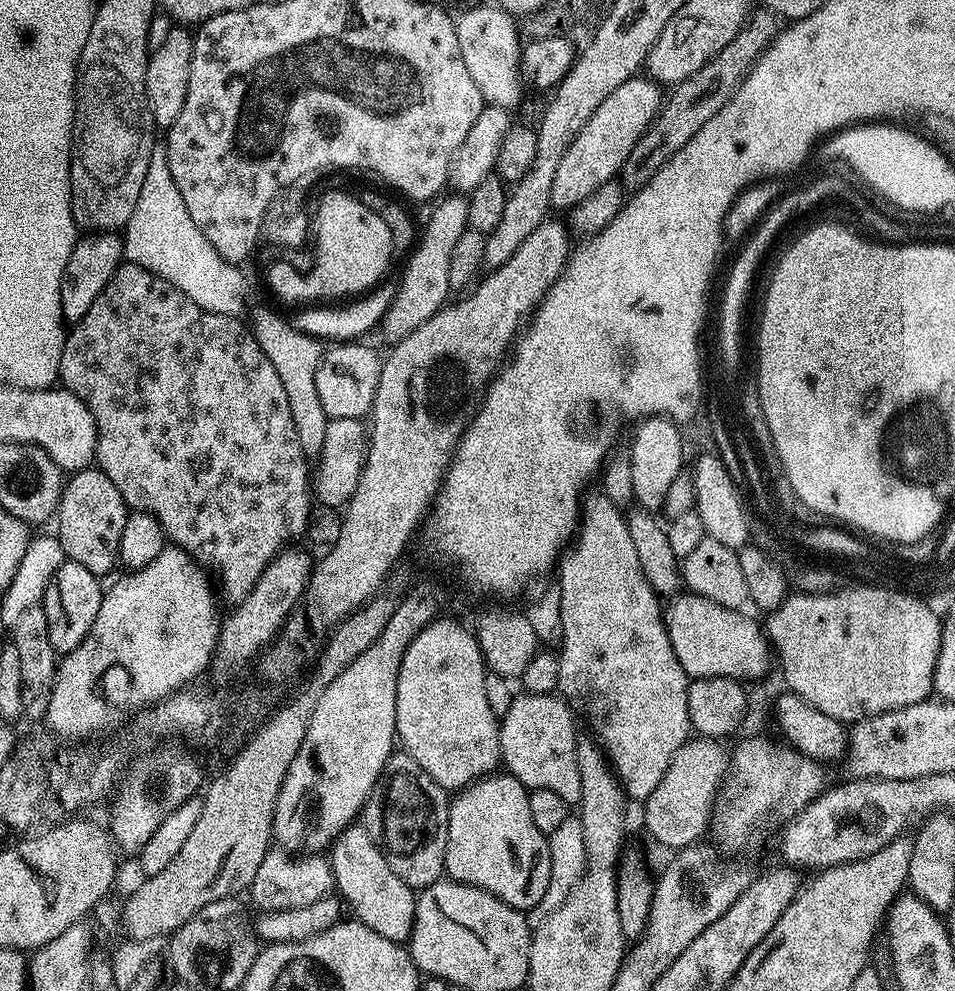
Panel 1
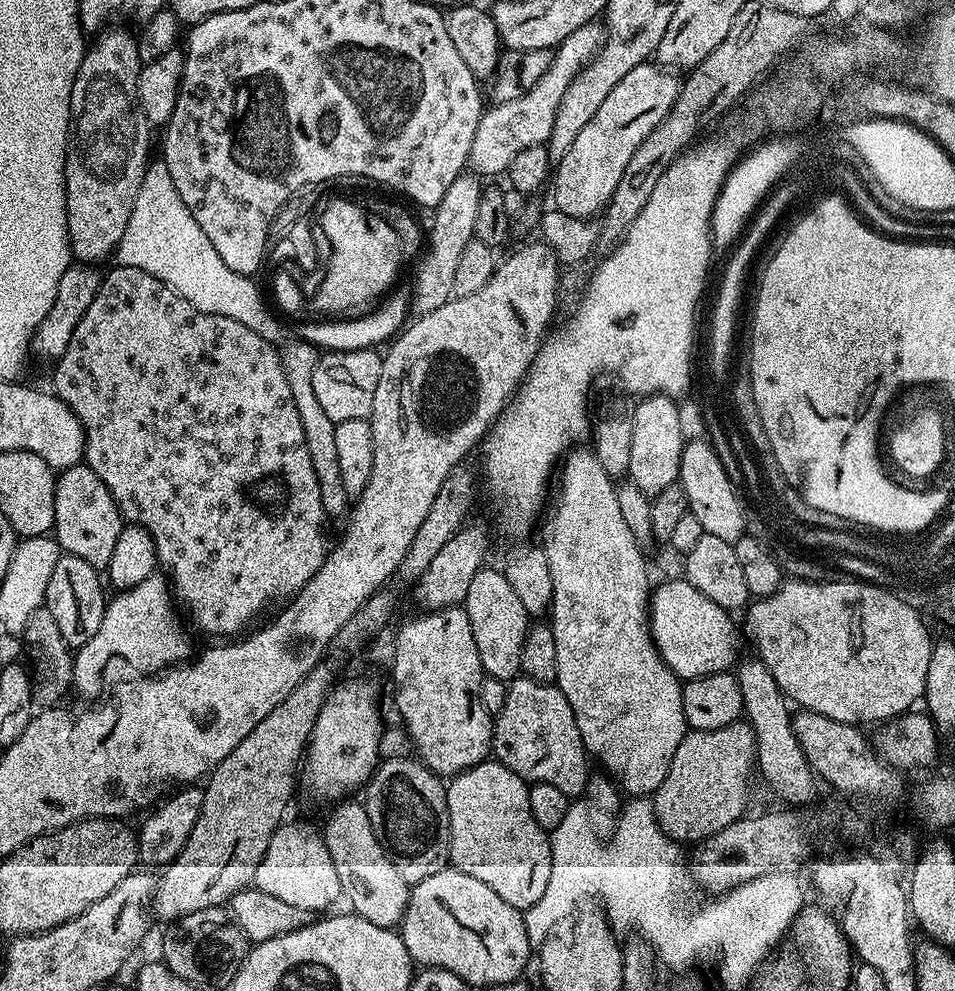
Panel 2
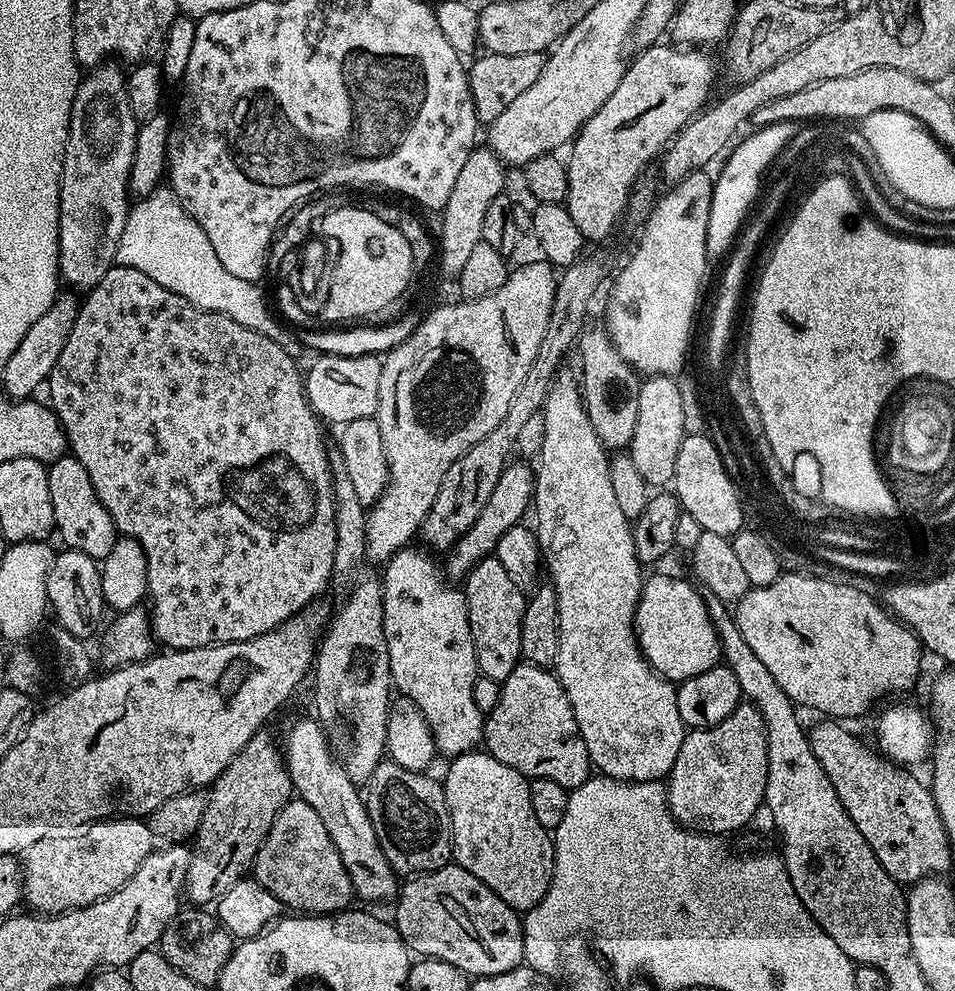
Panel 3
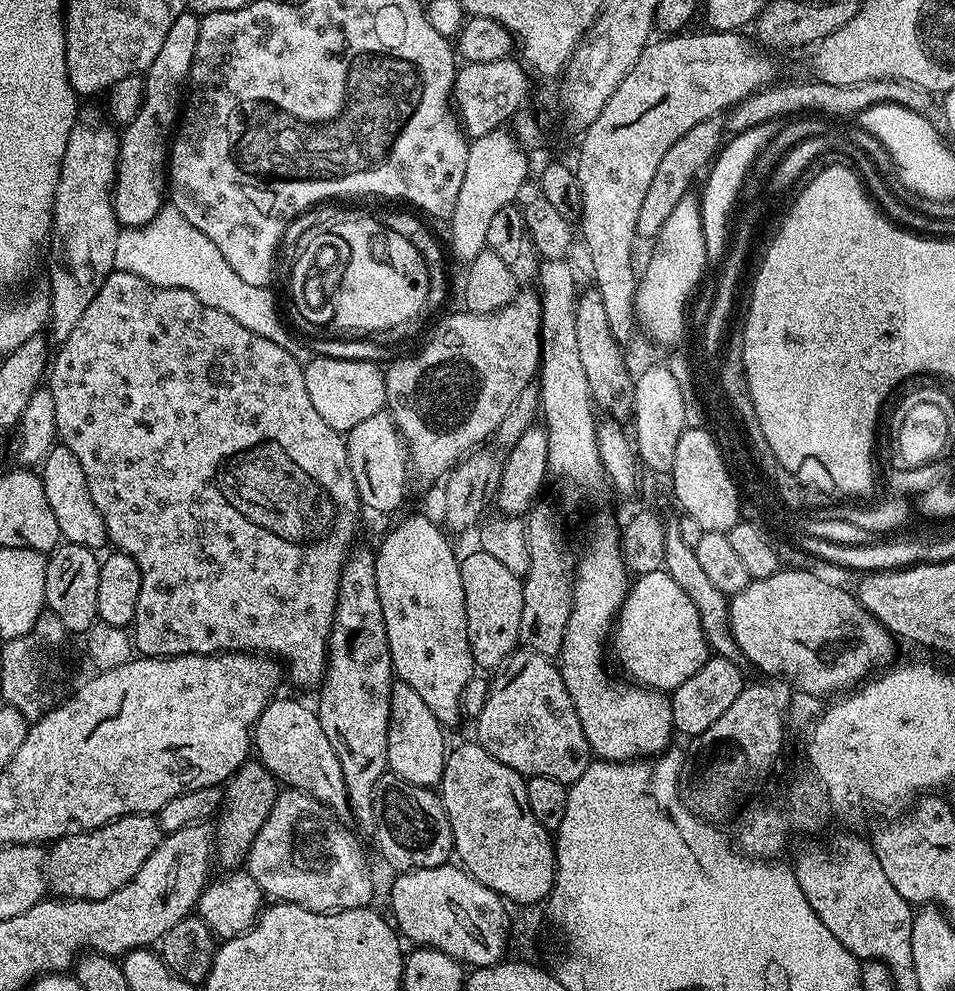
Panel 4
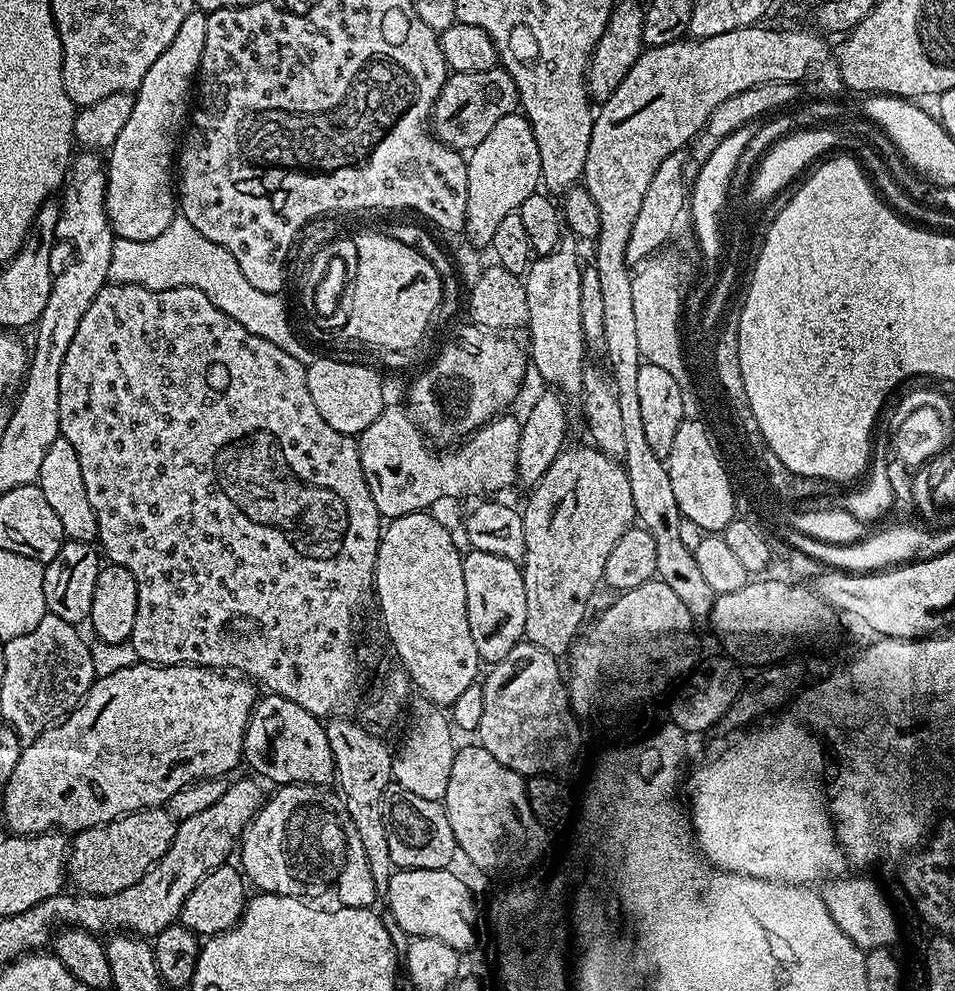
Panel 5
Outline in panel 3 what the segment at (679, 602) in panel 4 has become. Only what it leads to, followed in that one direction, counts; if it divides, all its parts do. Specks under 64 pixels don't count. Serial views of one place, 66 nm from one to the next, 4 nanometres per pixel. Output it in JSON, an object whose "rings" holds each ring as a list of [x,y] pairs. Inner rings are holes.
{"rings":[[[649,575],[636,607],[636,640],[640,643],[642,654],[658,675],[673,682],[694,678],[717,667],[722,660],[720,640],[708,614],[707,601],[689,580]]]}

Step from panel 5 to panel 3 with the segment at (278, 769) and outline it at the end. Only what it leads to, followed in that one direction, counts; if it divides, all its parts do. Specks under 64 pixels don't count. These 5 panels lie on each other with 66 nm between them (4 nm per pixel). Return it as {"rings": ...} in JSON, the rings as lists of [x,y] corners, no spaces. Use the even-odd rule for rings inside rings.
{"rings":[[[316,718],[294,721],[282,739],[282,751],[295,795],[318,810],[318,818],[322,818],[322,826],[326,826],[326,834],[330,834],[330,842],[334,842],[342,866],[346,866],[353,893],[372,904],[379,900],[391,901],[398,892],[398,873],[390,866],[378,842],[378,834],[374,834],[374,822],[370,822],[365,797],[334,755],[324,725]]]}

